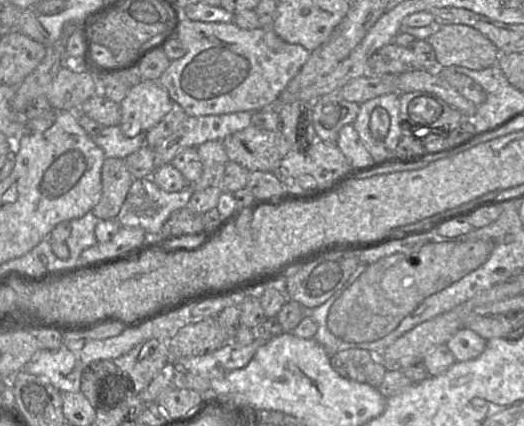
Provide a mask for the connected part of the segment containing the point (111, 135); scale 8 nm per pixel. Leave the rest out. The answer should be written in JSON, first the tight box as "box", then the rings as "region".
{"box":[91,125,146,159],"region":[[[119,125],[106,126],[96,136],[91,136],[94,143],[100,147],[105,157],[124,159],[137,149],[145,145],[146,132],[141,132],[134,137],[123,134]]]}

